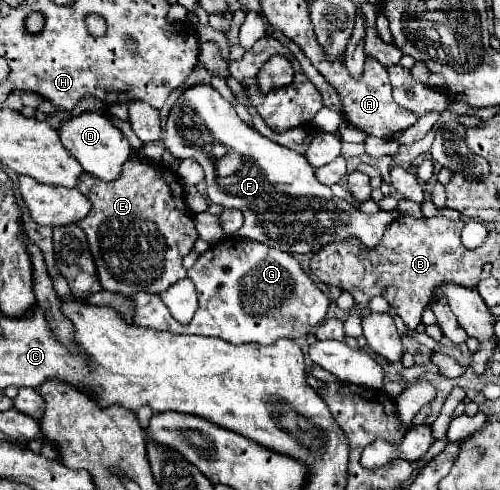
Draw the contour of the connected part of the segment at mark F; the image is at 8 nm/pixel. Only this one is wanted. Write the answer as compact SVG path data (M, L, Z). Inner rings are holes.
M194 85L178 97L166 121L164 147L178 159L190 157L202 165L212 203L244 213L240 237L292 255L318 253L330 241L348 239L358 239L374 249L392 221L388 211L366 215L348 201L334 197L330 187L316 179L302 153L278 145L246 125L212 85Z

